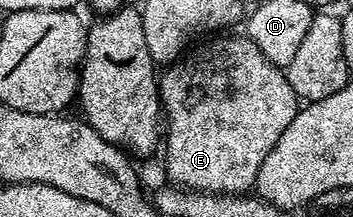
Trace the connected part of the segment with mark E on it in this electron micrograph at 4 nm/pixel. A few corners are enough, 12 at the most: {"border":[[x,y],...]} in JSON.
{"border":[[249,37],[158,77],[165,180],[246,195],[296,119]]}

